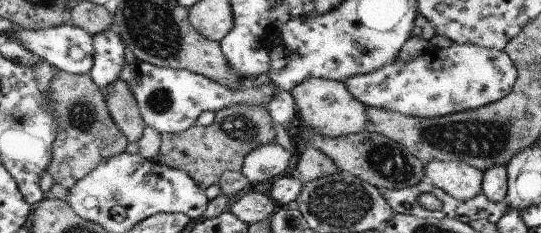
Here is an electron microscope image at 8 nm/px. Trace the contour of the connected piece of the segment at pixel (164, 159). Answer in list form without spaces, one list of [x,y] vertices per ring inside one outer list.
[[[231,105],[231,107],[223,107],[214,113],[213,121],[206,126],[191,125],[189,129],[181,131],[181,133],[160,133],[160,146],[157,151],[157,162],[167,167],[181,169],[185,171],[200,189],[205,189],[211,184],[217,184],[219,176],[225,171],[240,171],[242,161],[245,155],[259,145],[271,143],[274,141],[275,131],[271,125],[272,119],[269,117],[266,108],[262,106],[248,105]]]

